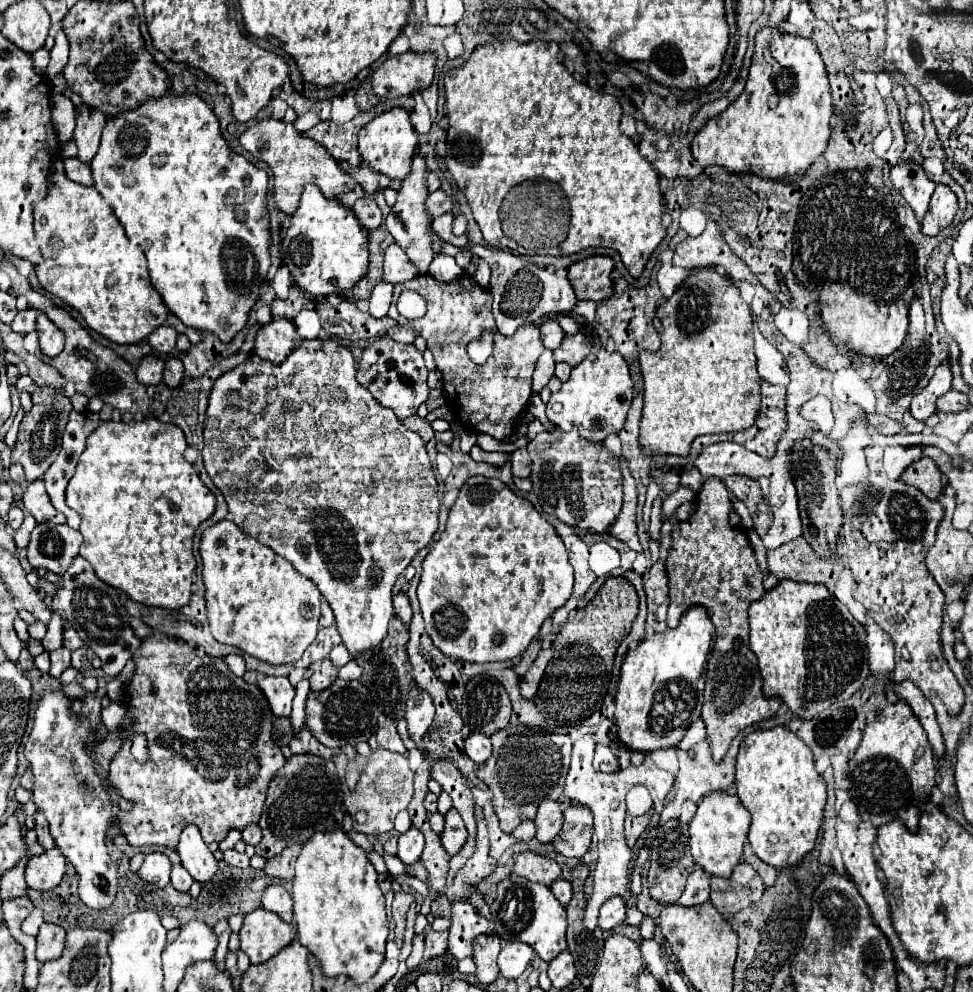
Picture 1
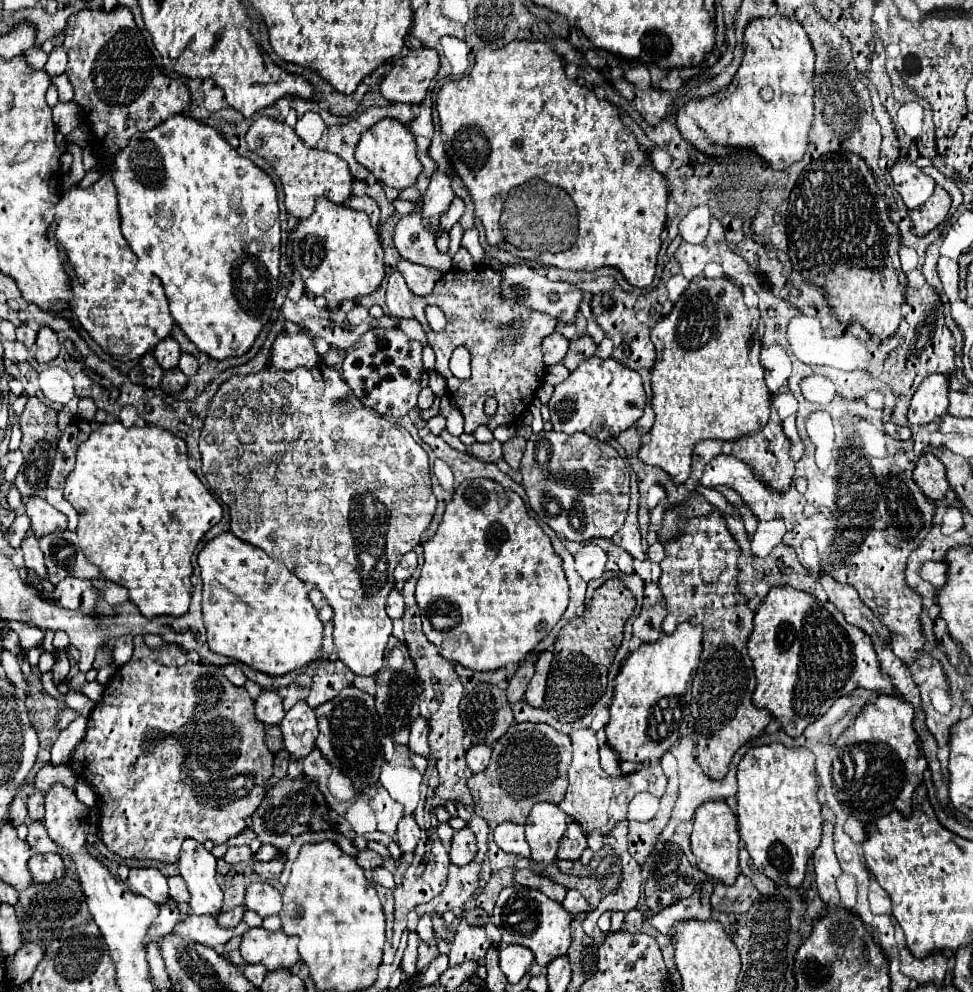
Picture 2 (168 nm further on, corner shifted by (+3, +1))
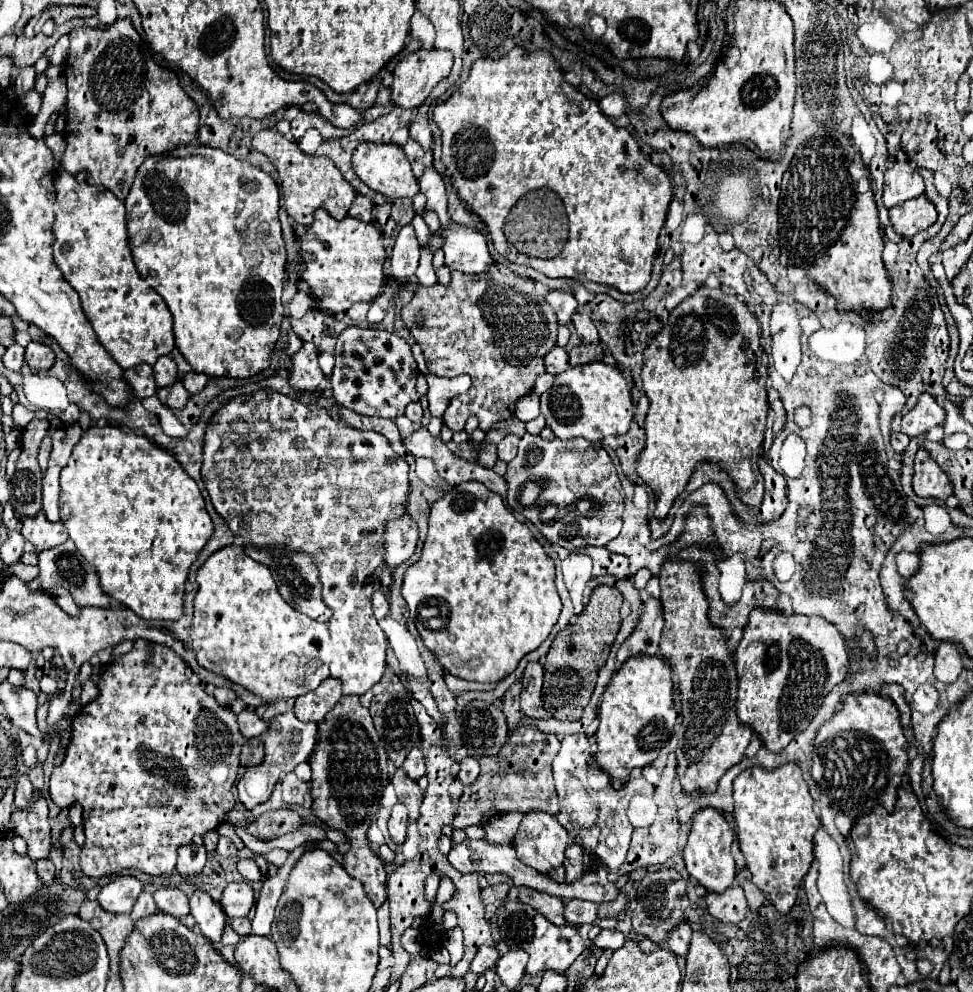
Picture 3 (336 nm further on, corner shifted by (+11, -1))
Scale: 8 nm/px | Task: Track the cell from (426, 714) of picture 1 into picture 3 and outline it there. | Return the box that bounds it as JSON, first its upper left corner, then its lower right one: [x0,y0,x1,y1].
[403,748,425,780]

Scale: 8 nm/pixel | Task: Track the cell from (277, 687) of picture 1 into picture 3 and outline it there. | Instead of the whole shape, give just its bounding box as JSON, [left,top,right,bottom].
[239,708,267,738]

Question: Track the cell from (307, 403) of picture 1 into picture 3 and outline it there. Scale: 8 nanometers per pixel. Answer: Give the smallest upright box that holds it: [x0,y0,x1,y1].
[203,388,409,696]

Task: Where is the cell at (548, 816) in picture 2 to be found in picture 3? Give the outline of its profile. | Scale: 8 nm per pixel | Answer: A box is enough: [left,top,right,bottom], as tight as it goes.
[513,812,569,872]

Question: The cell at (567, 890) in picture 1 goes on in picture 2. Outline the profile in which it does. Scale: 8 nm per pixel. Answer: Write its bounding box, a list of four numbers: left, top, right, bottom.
[563,890,591,914]

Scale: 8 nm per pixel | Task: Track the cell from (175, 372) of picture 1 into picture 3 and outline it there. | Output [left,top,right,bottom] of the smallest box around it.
[157,380,191,408]

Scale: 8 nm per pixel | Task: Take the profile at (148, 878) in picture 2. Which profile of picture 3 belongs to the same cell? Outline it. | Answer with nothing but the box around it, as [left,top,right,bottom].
[97,876,143,912]

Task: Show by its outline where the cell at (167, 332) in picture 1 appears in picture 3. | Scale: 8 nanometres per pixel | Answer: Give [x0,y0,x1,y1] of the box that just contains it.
[153,356,179,388]

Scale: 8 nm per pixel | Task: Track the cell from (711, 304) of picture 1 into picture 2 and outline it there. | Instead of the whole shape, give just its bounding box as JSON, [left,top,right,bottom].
[639,278,771,484]

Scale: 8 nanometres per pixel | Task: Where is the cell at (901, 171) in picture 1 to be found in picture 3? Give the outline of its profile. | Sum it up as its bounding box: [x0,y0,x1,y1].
[883,162,923,208]

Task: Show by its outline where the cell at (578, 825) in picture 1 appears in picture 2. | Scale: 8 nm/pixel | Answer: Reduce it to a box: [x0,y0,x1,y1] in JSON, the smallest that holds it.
[557,822,587,860]

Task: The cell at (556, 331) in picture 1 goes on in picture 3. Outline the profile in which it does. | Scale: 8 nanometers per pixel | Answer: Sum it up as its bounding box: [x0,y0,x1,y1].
[545,346,569,374]

